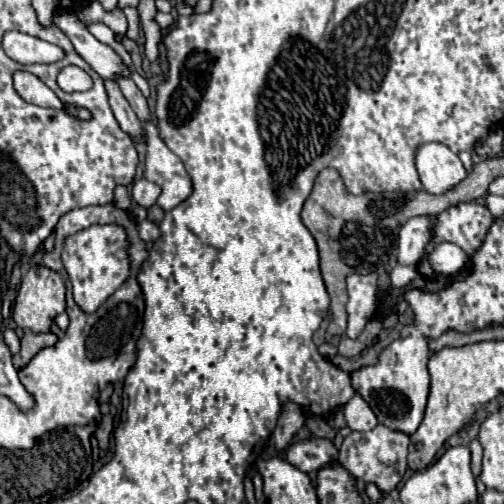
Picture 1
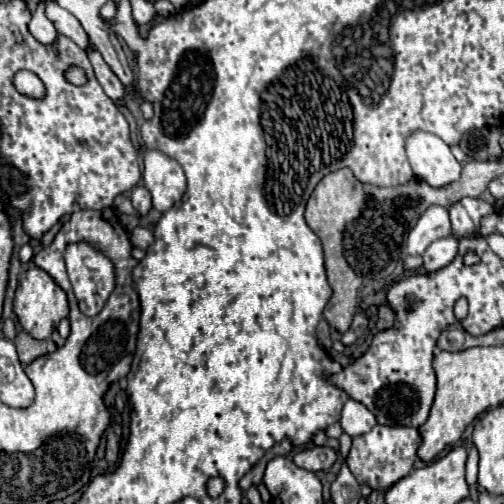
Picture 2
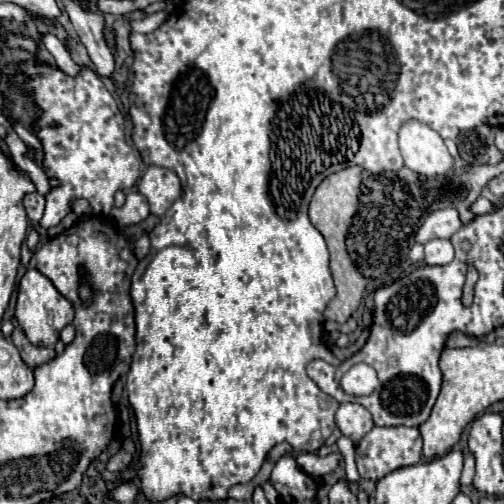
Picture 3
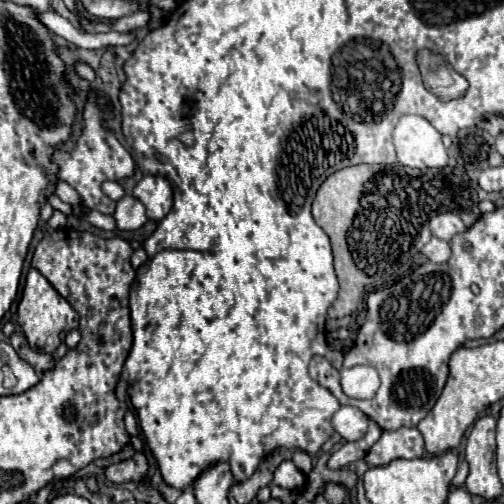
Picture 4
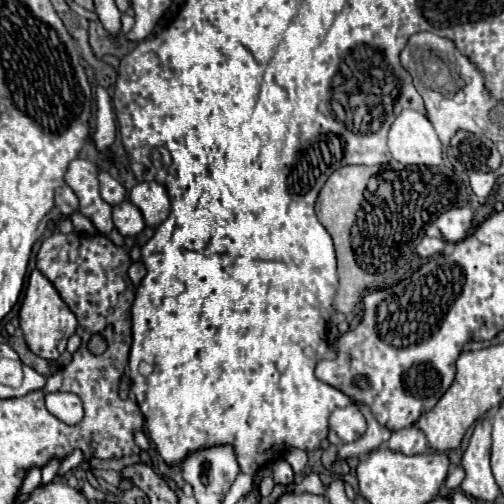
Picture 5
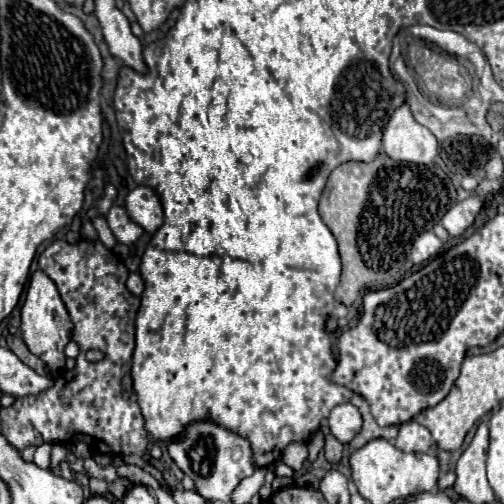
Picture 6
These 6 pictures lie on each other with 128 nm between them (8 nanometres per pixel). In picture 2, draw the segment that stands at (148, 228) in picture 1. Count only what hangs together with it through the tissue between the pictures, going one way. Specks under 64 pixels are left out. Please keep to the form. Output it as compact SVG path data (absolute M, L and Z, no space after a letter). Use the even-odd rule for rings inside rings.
M138 226L138 228L134 228L134 230L132 230L130 240L132 240L132 244L134 244L134 246L138 246L138 248L146 250L146 248L154 242L154 236L152 236L152 232L150 232L148 228Z

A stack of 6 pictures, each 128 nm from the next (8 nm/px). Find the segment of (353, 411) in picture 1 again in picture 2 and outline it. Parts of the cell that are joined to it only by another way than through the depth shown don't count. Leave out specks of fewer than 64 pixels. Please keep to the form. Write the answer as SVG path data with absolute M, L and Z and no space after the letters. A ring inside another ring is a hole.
M348 400L342 408L340 424L348 436L356 438L356 436L362 436L364 432L370 432L376 424L376 418L364 404L360 404L356 400Z

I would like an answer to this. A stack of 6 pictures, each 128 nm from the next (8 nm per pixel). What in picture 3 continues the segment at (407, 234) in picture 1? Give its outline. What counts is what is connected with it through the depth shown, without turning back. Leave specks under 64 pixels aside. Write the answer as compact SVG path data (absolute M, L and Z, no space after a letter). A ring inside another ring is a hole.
M454 208L436 210L426 218L426 222L416 232L416 242L426 244L428 240L434 240L434 238L450 238L460 226L462 222Z

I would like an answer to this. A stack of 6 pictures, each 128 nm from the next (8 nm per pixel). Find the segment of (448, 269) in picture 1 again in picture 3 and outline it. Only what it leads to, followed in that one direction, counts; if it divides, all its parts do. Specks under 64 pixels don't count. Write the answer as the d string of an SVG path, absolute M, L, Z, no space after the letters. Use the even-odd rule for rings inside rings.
M430 240L424 246L424 260L430 266L444 266L454 260L454 248L450 240Z

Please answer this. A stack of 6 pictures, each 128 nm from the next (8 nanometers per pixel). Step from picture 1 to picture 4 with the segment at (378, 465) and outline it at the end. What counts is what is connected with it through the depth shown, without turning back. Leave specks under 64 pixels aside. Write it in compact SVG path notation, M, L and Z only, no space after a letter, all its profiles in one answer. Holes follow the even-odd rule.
M398 428L394 432L382 432L380 440L366 454L366 462L378 466L396 458L420 458L422 454L424 438L418 428Z

